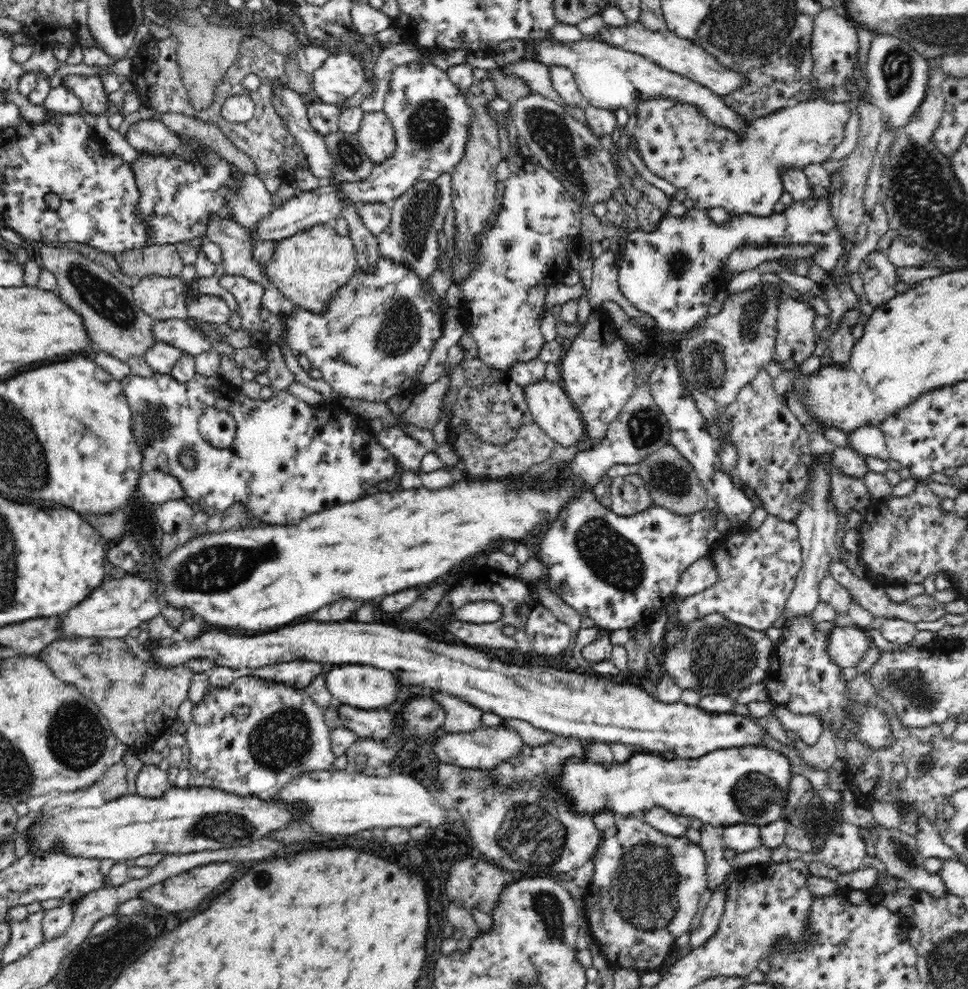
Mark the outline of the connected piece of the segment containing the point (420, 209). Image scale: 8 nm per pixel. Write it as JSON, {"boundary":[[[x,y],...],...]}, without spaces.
{"boundary":[[[448,171],[440,173],[434,180],[415,182],[410,190],[392,202],[390,222],[376,235],[382,257],[408,265],[428,281],[437,268],[441,254],[438,234],[449,224],[452,212],[451,178],[452,172]]]}

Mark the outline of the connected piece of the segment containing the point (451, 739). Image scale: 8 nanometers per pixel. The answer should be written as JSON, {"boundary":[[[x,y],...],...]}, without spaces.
{"boundary":[[[505,722],[489,727],[482,725],[476,730],[462,733],[446,732],[438,742],[432,742],[432,744],[434,744],[434,754],[442,763],[462,768],[488,770],[489,772],[498,764],[516,758],[525,746],[524,740],[518,735],[518,732]]]}

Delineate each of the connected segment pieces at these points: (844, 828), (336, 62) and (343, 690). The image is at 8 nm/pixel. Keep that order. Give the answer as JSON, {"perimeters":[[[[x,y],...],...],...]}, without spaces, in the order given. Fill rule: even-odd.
{"perimeters":[[[[838,823],[834,832],[828,836],[824,846],[819,851],[824,855],[826,861],[828,861],[834,868],[840,873],[856,872],[864,867],[863,862],[868,855],[866,855],[866,845],[864,841],[867,839],[864,831],[846,823]]],[[[329,54],[312,74],[314,97],[324,104],[340,104],[367,81],[360,61],[349,54]]],[[[335,665],[324,674],[326,686],[338,704],[346,704],[364,710],[387,709],[398,700],[398,675],[370,665]]]]}

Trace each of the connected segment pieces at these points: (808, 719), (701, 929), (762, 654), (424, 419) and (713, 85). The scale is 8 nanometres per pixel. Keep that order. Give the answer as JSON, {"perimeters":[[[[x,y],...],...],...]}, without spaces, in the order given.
{"perimeters":[[[[784,705],[772,706],[771,714],[776,716],[786,731],[794,730],[800,739],[808,744],[815,743],[822,734],[823,727],[817,720],[817,716],[794,714]]],[[[733,874],[731,880],[724,887],[719,887],[719,890],[712,894],[712,899],[707,904],[707,907],[702,914],[700,924],[690,933],[688,942],[690,951],[701,948],[702,944],[714,936],[724,914],[724,903],[726,901],[728,884],[734,880],[735,875],[736,874]]],[[[711,615],[702,621],[688,625],[688,636],[682,644],[672,650],[666,650],[666,674],[670,675],[676,684],[683,689],[694,689],[702,696],[713,694],[732,695],[737,697],[751,684],[760,683],[765,678],[769,667],[769,658],[772,654],[772,642],[766,637],[764,631],[757,631],[745,626],[731,624],[720,615]]],[[[440,377],[436,382],[427,385],[424,391],[414,395],[409,410],[400,416],[400,421],[431,430],[438,418],[443,398],[449,389],[449,377]]],[[[629,21],[626,25],[618,28],[605,25],[600,34],[604,43],[628,52],[641,54],[662,68],[667,68],[676,74],[685,76],[698,84],[702,84],[702,86],[708,87],[712,92],[719,94],[721,97],[734,94],[734,92],[742,90],[744,86],[748,86],[748,81],[746,81],[748,77],[744,73],[725,67],[720,64],[716,57],[700,47],[700,44],[680,38],[676,33],[667,28],[662,31],[653,31],[642,25],[640,21]]]]}

